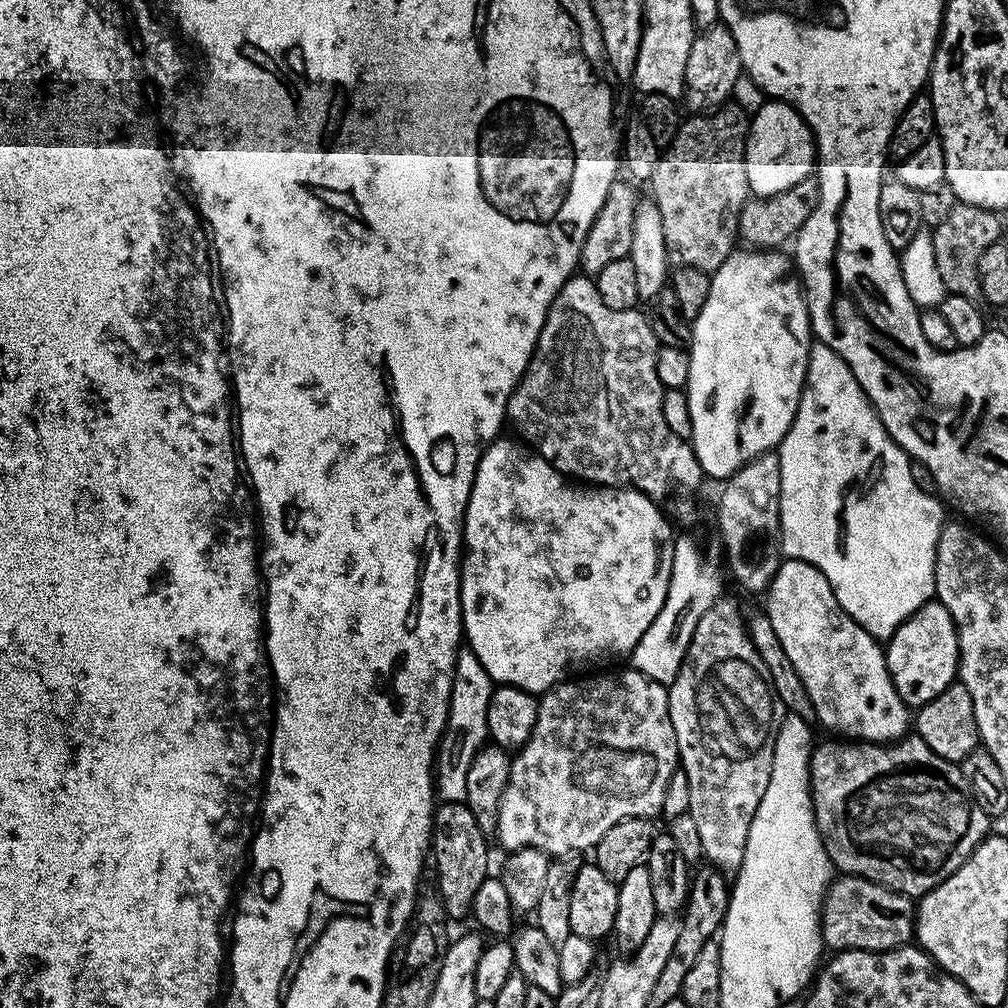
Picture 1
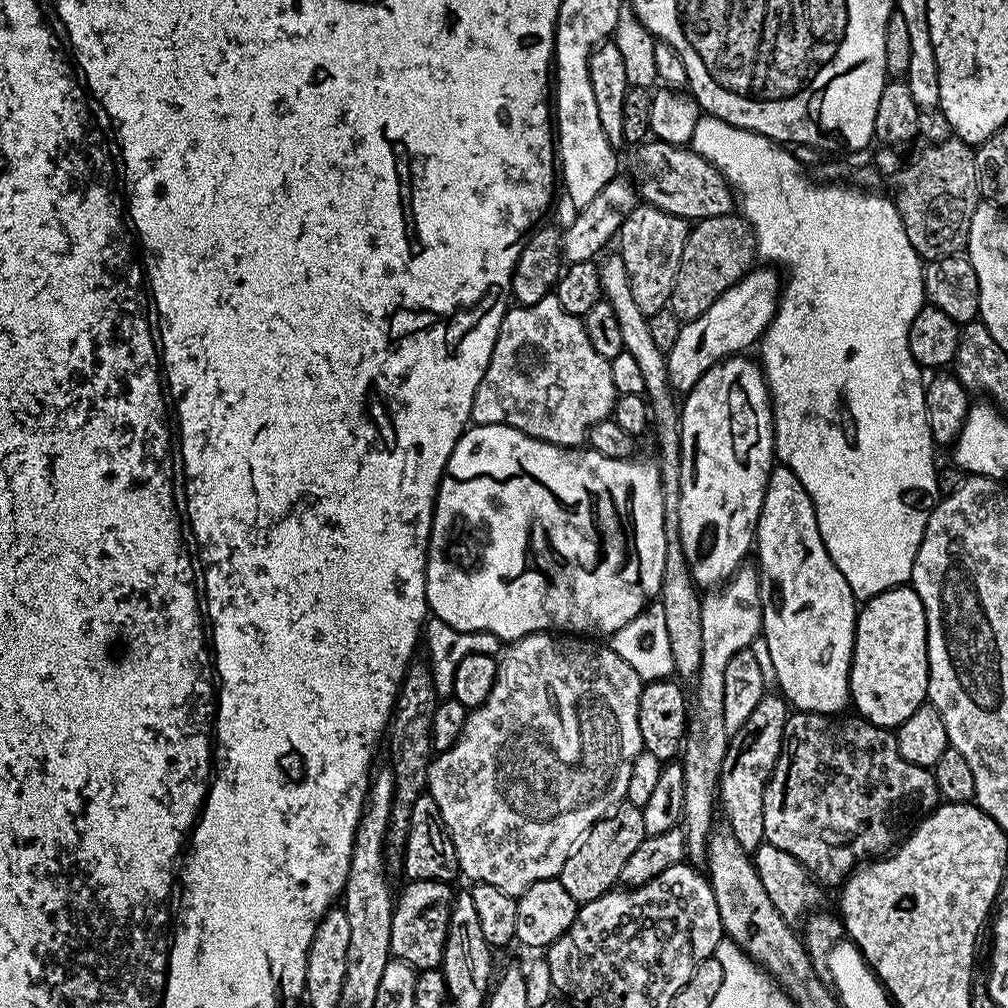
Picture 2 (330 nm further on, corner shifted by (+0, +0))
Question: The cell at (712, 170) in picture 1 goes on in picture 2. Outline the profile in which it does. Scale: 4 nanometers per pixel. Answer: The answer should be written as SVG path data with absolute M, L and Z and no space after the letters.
M643 202L637 203L626 222L622 222L618 233L618 254L626 266L634 302L644 316L653 316L668 307L668 299L678 278L678 262L682 262L682 250L686 250L689 231L689 221Z

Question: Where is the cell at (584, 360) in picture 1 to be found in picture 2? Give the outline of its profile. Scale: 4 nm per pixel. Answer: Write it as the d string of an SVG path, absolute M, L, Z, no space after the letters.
M549 294L533 304L509 307L502 318L486 374L482 374L472 399L471 423L505 424L559 448L580 448L588 439L588 431L611 417L617 395L614 378L610 378L610 360L594 350L585 321L564 312L556 295Z

